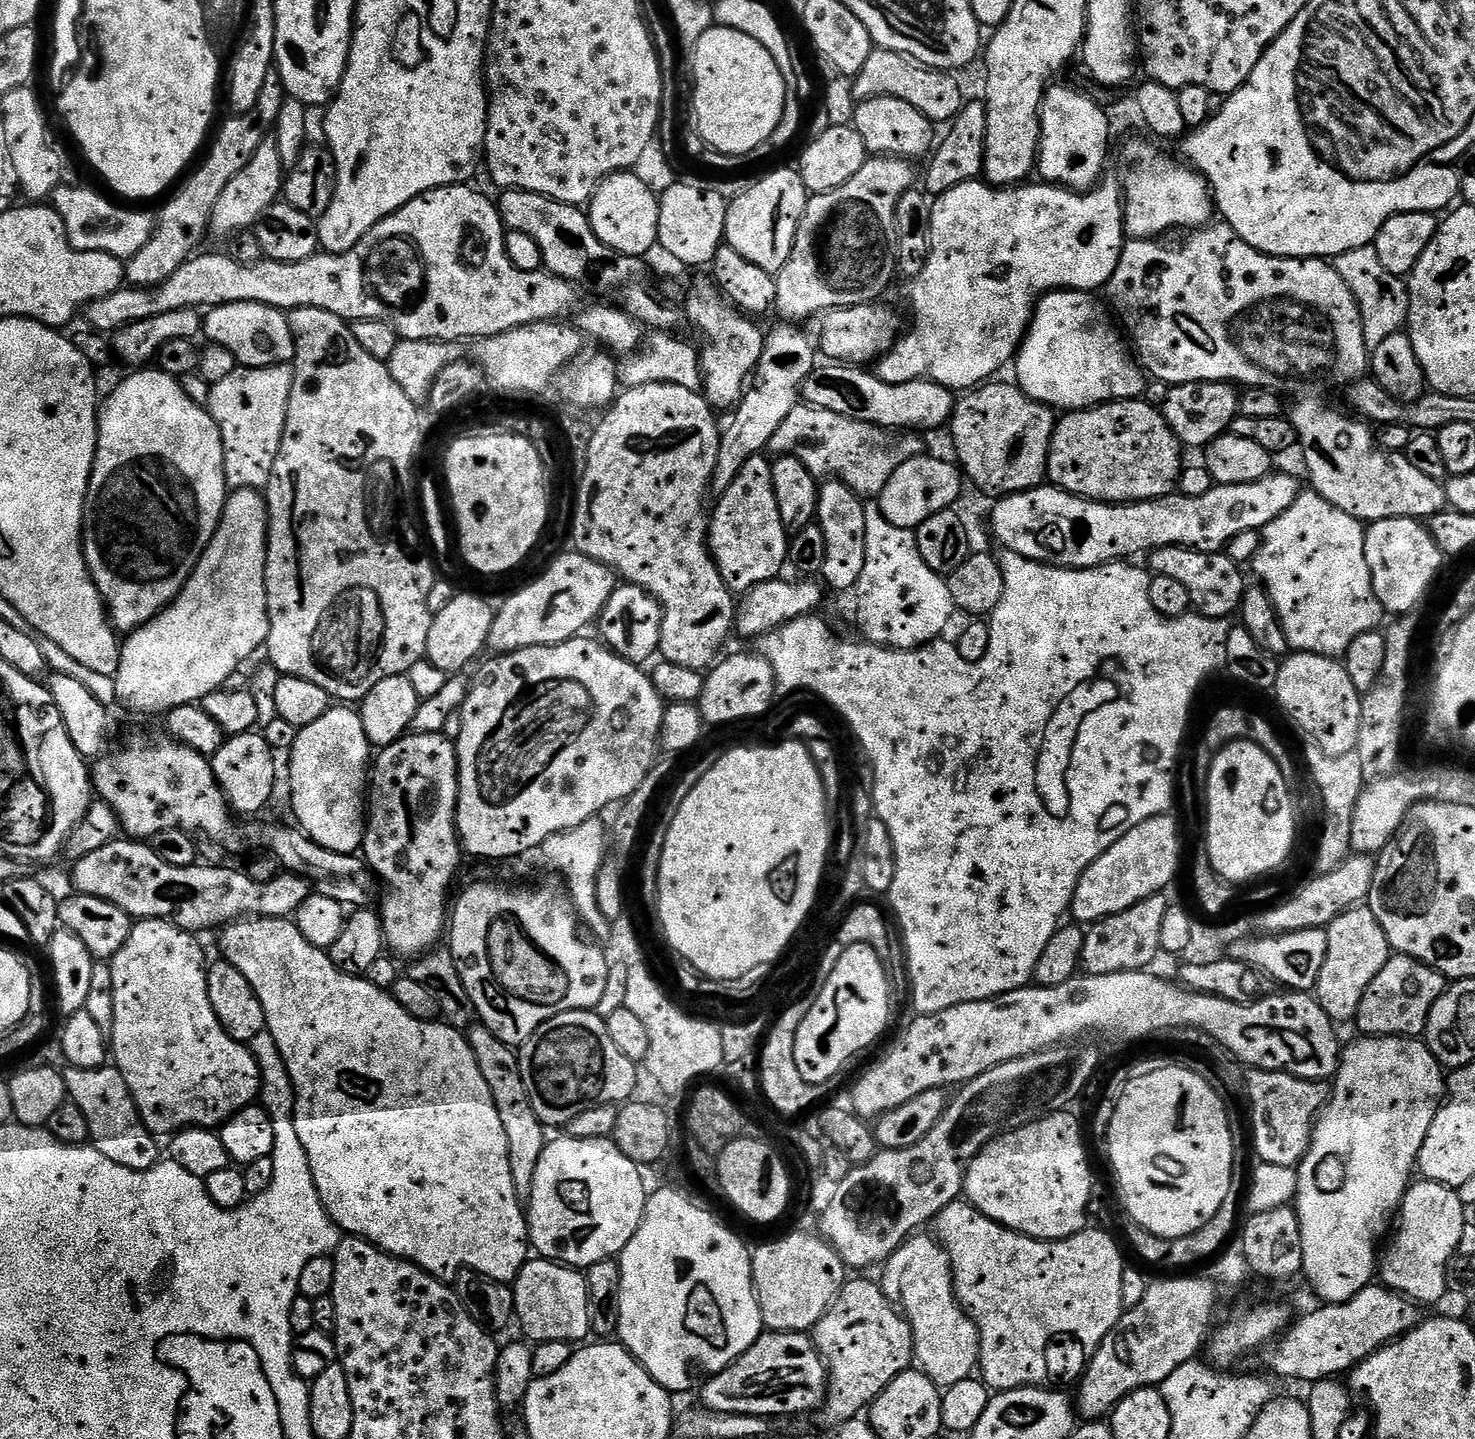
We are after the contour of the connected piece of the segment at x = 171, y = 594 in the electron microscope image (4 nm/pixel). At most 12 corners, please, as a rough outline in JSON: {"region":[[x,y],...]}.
{"region":[[177,377],[99,409],[84,561],[120,634],[176,599],[230,495]]}

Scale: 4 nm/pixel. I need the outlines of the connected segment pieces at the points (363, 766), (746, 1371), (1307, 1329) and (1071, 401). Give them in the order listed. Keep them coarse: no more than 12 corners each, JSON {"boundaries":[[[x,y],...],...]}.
{"boundaries":[[[333,706],[297,731],[288,784],[300,831],[364,847],[370,745]],[[761,1332],[699,1403],[747,1416],[815,1413],[828,1366],[806,1332]],[[1376,1282],[1263,1349],[1274,1375],[1343,1377],[1412,1331],[1416,1301]],[[1092,292],[1041,295],[1015,383],[1053,410],[1143,397]]]}

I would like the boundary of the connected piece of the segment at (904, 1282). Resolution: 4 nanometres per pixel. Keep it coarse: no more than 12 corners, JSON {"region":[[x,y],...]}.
{"region":[[913,1234],[883,1265],[914,1360],[948,1389],[977,1371],[980,1335],[950,1258]]}

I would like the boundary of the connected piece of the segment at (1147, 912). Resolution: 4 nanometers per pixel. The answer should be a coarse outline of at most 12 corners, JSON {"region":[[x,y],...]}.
{"region":[[1157,894],[1085,931],[1085,976],[1143,972],[1161,955]]}

